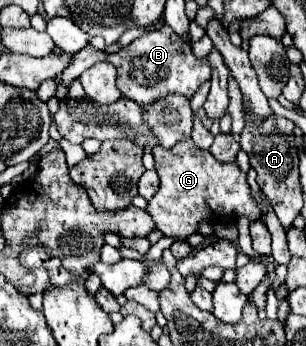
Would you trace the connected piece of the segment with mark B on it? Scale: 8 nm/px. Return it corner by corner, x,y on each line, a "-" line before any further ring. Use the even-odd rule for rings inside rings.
163,26
157,32
145,32
127,48
115,54
105,54
99,62
109,62
117,68
117,86
121,94
141,106
165,98
167,94
183,94
185,98
191,98
199,86
211,78
209,62
195,58
191,46
179,40
169,26

